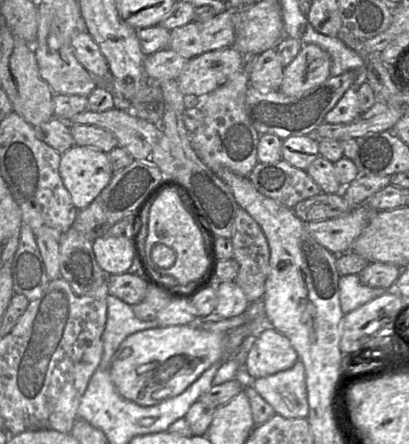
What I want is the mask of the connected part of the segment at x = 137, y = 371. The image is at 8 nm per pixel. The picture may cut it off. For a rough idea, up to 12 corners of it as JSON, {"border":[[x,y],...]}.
{"border":[[186,325],[129,335],[118,393],[154,406],[224,359],[226,333]]}

